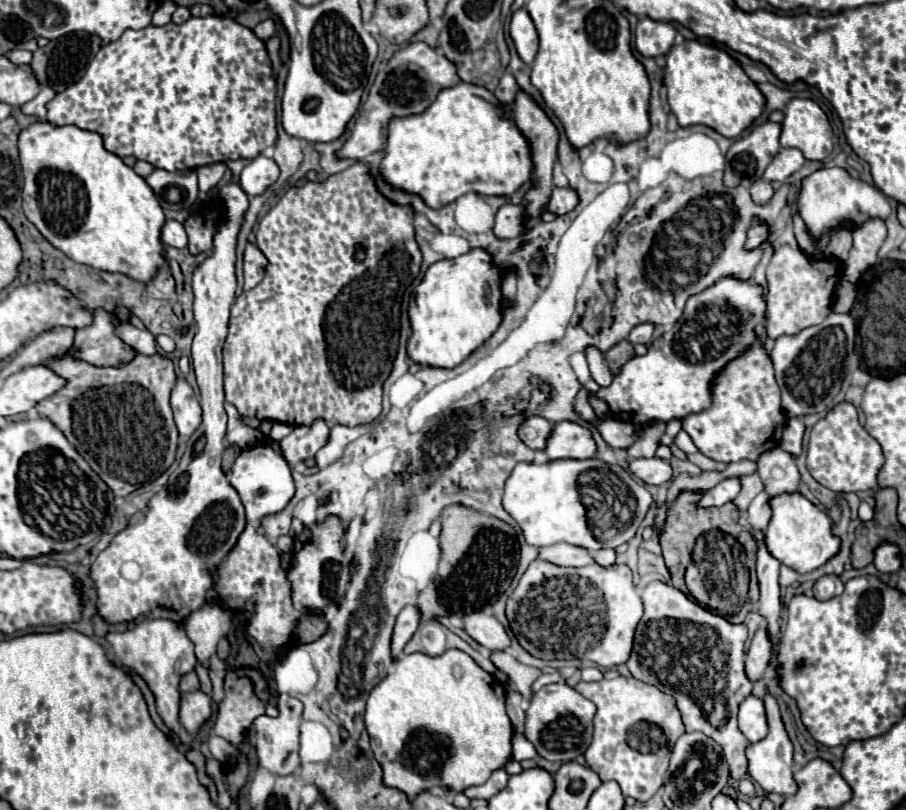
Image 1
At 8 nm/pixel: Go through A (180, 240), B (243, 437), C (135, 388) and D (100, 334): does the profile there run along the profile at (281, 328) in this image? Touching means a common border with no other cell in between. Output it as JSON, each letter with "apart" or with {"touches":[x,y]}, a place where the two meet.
{"A":"apart","B":{"touches":[234,407]},"C":"apart","D":"apart"}

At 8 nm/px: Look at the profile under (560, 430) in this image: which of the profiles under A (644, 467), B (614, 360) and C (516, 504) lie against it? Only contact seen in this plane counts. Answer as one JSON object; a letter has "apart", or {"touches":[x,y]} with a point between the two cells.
{"A":"apart","B":"apart","C":{"touches":[571,458]}}

